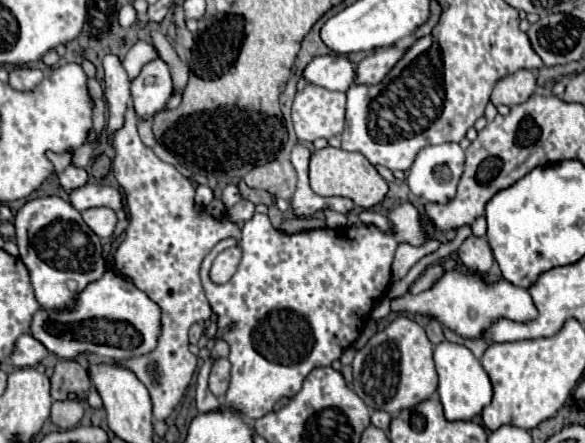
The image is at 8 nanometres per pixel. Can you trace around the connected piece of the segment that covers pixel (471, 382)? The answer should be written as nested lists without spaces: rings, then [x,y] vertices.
[[[443,341],[443,343],[435,345],[433,357],[435,357],[435,369],[439,373],[437,393],[443,403],[447,421],[467,421],[467,419],[473,419],[475,415],[479,415],[483,411],[483,407],[487,407],[491,403],[491,395],[493,395],[489,375],[481,367],[481,361],[475,359],[475,355],[465,345],[451,343],[451,341]]]

